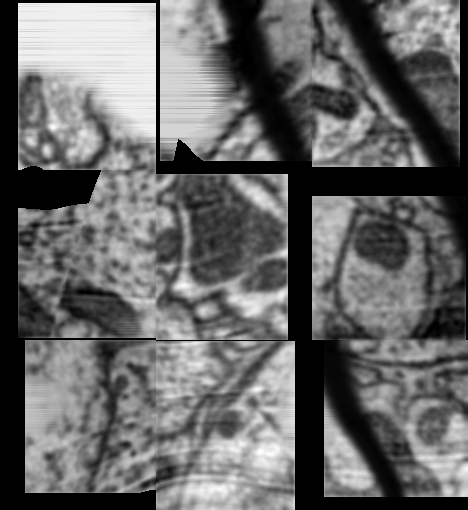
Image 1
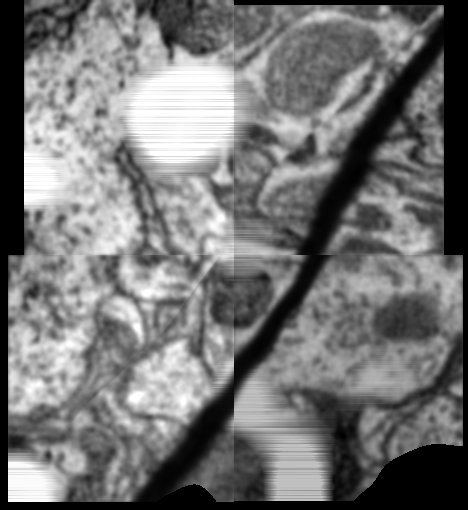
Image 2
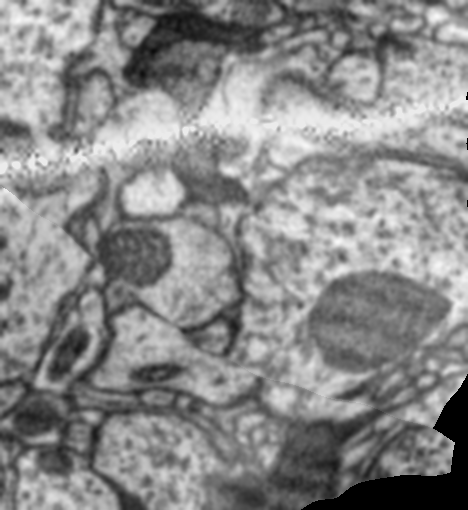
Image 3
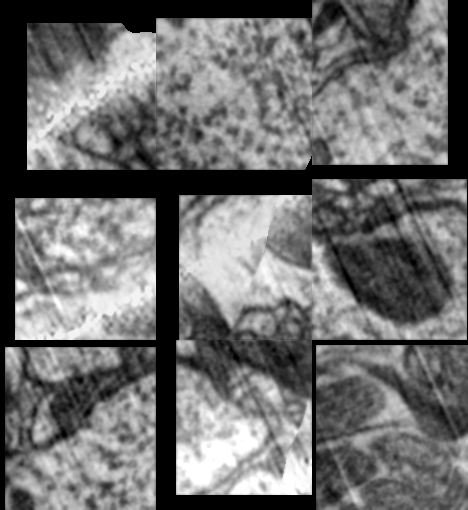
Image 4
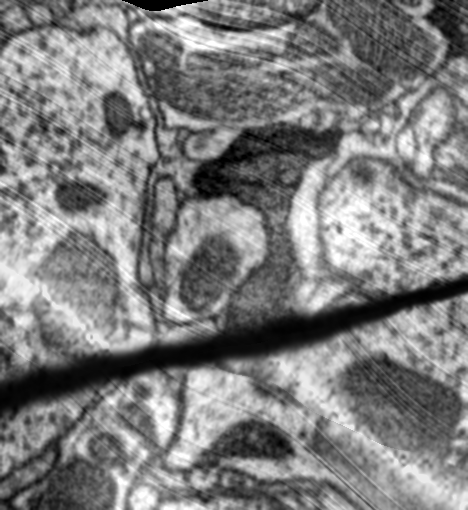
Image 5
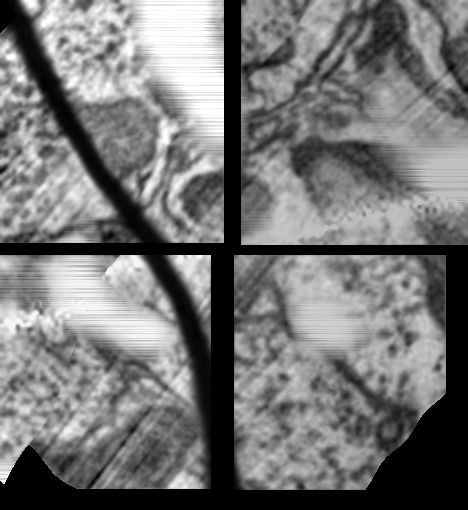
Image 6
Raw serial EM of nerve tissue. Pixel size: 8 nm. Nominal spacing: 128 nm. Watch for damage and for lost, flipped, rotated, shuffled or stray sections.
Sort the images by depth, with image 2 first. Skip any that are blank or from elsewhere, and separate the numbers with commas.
2, 4, 3, 5, 6, 1

